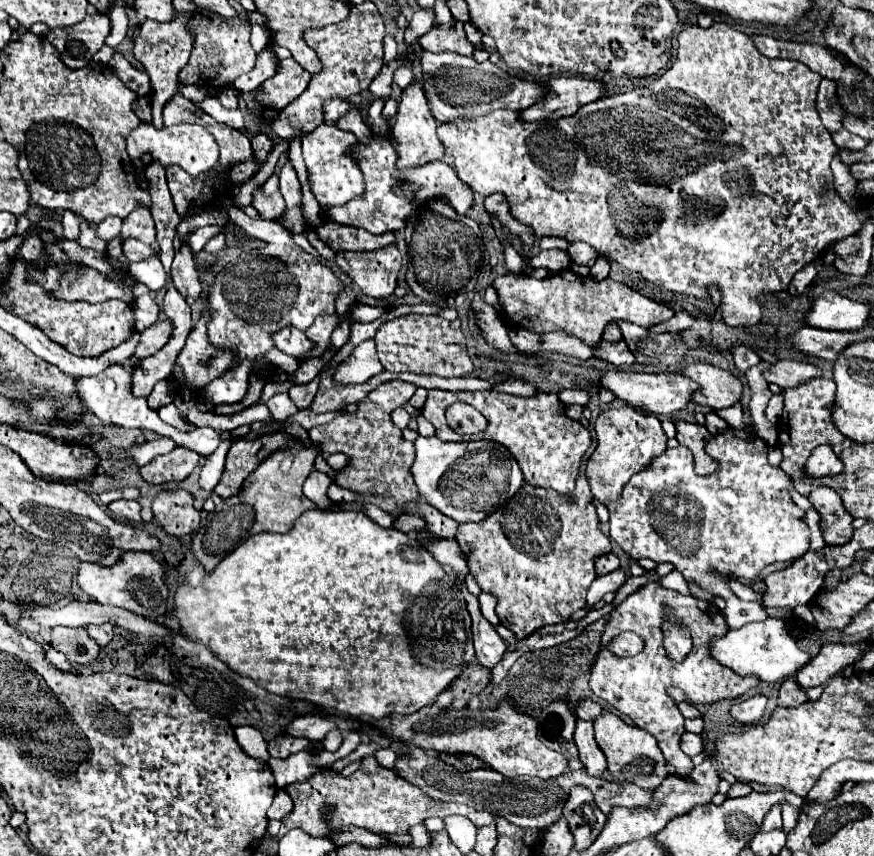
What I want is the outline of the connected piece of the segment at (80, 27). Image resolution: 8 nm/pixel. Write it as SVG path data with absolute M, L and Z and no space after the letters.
M85 16L79 24L67 26L67 28L57 28L47 34L47 40L55 46L59 52L61 62L71 68L85 68L95 52L105 44L105 38L109 34L109 16Z

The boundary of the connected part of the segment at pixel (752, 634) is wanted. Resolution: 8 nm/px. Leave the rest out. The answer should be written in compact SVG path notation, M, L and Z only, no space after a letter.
M767 618L757 624L745 624L739 630L731 630L727 636L723 636L723 640L713 640L711 656L721 664L733 668L737 674L753 674L765 682L779 682L791 678L811 660L809 652L797 648L795 638L789 634L783 620L779 618Z

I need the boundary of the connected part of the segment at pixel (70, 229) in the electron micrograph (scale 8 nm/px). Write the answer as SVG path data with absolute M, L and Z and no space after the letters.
M65 212L63 214L63 236L67 240L77 240L79 238L79 220L75 212Z

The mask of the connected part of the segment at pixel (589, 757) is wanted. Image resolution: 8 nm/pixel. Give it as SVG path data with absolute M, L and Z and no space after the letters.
M577 720L575 724L575 744L579 748L579 758L587 768L589 776L603 776L605 768L605 754L601 752L601 748L597 746L595 738L593 738L593 722L583 722Z

